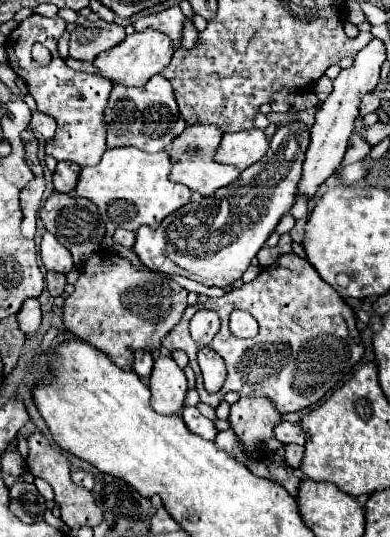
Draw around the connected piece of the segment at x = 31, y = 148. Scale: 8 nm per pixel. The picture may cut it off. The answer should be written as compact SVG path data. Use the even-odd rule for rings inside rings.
M24 131L22 133L22 141L26 145L26 161L28 161L28 167L32 169L34 175L42 175L42 165L38 161L38 141L34 137L32 131Z

